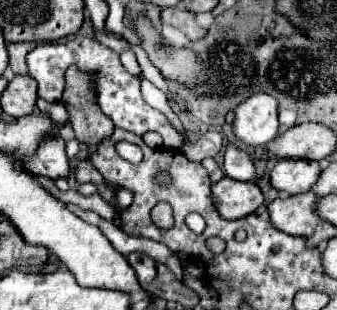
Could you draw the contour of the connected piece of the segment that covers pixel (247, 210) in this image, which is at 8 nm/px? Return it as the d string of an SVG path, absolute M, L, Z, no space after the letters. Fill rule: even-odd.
M222 178L220 182L212 184L212 198L218 212L226 220L244 218L256 212L264 202L256 182L238 182L232 178Z

